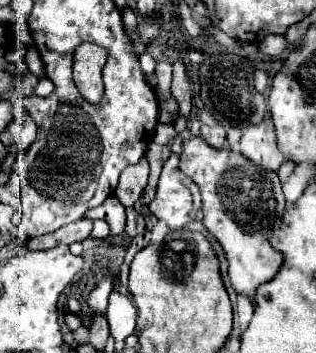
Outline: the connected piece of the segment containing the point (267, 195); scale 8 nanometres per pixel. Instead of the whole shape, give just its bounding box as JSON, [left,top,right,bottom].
[180,136,284,298]

